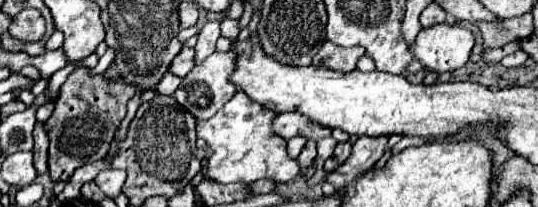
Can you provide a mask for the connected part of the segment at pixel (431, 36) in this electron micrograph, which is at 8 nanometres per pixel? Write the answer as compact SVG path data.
M440 23L424 27L414 45L414 57L430 71L444 73L462 67L474 47L472 31L460 27L458 23Z

